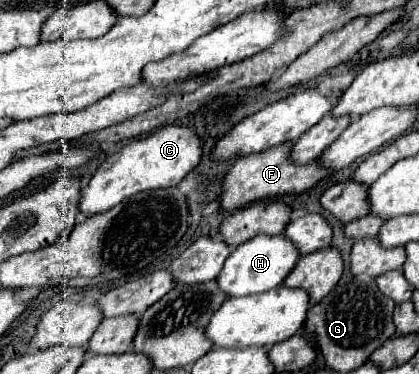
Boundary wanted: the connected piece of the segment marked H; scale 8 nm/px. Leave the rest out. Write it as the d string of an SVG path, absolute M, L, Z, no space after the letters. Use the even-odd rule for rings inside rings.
M256 235L250 241L238 245L224 263L224 269L218 275L218 285L228 297L244 297L254 293L270 291L288 277L296 265L300 253L292 241L286 241L282 235Z

